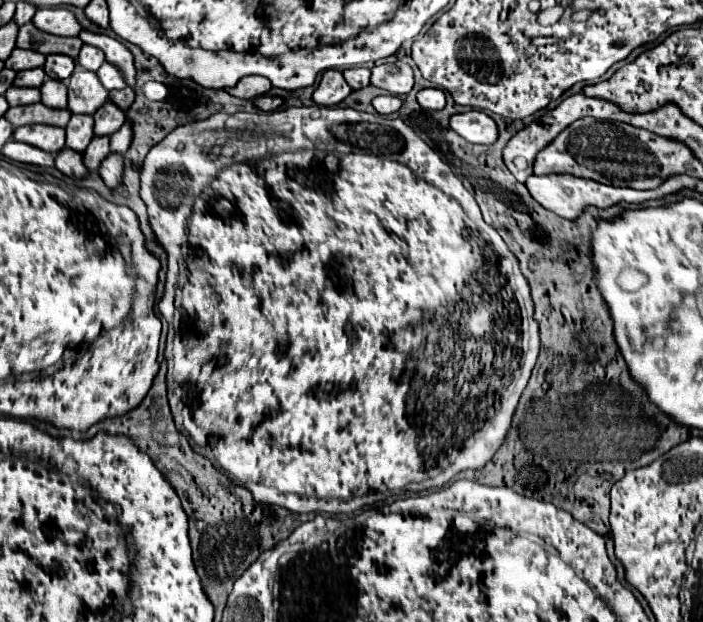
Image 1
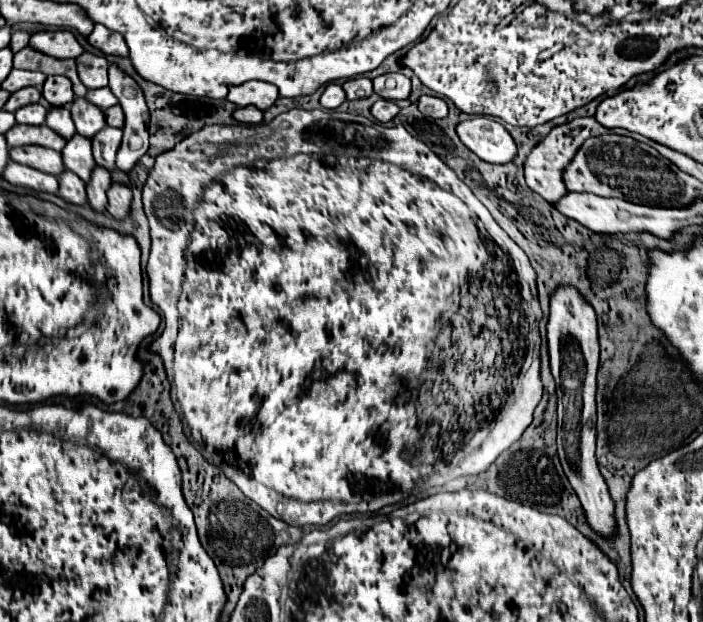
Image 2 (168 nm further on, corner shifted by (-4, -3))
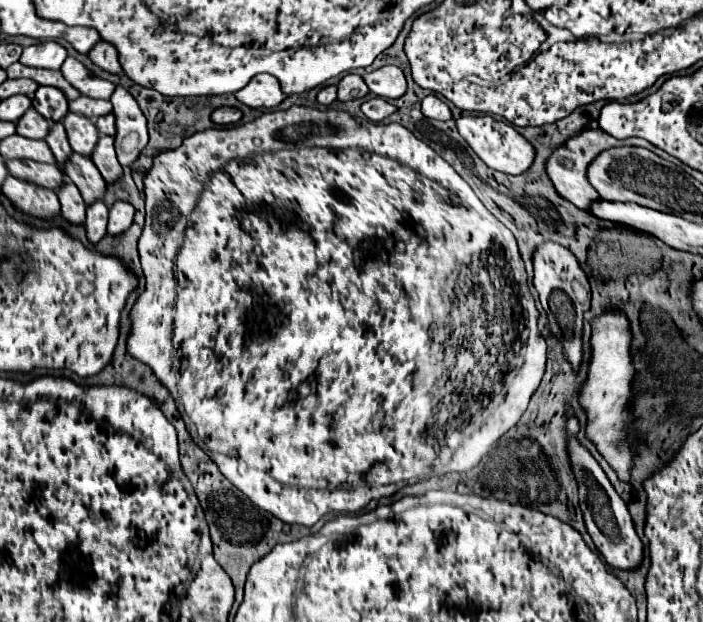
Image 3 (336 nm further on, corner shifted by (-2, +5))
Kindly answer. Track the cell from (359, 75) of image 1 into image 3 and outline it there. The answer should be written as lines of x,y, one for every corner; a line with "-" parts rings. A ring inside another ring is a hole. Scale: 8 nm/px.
347,74
343,76
343,80
339,82
339,94
337,94
337,100
341,102
347,102
347,100
355,100
355,98
363,98
369,88
365,86
363,78
357,76
357,74

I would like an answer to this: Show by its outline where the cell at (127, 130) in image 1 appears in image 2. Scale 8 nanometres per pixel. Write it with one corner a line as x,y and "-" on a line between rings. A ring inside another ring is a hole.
117,64
109,66
109,88
117,96
125,112
123,142
117,150
117,168
129,172
149,148
149,110
139,84
129,74
125,74

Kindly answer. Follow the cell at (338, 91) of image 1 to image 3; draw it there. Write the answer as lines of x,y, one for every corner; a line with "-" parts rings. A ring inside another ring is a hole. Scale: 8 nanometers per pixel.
325,86
325,88
317,94
317,102
323,104
323,106
331,104
335,98
337,98
337,86

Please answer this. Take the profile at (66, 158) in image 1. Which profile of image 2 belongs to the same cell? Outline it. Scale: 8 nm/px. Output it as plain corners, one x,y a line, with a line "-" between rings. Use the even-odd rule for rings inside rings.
67,170
59,176
59,194
73,204
85,204
87,202
85,182
79,176
73,176
73,172
67,172

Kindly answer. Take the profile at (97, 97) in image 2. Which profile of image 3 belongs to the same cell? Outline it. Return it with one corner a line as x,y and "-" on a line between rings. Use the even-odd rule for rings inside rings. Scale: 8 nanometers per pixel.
79,96
77,100
69,102
69,110
81,116
87,116
89,120
95,120
99,116
107,116
111,112
111,102
109,100
93,100
87,96

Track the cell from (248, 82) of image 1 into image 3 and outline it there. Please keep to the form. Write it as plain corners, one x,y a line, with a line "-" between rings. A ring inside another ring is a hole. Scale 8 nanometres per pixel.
259,74
251,80
251,84
247,84
247,88
239,90
235,98
249,108
275,108
287,98
287,94
283,94
275,76

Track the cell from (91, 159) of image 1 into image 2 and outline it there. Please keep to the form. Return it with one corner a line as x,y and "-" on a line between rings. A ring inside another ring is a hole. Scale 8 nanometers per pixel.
93,168
93,178
87,184
87,198
95,210
105,210
107,206
107,188
111,186
111,172
105,168

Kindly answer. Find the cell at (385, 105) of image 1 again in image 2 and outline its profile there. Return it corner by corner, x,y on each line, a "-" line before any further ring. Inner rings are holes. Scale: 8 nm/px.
379,100
373,104
371,114
379,120
379,122
389,122
391,118
395,118
399,114
399,106
395,102
389,100

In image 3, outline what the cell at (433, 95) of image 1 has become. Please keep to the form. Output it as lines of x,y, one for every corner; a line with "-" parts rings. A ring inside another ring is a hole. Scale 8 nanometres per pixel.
429,94
429,96
423,98
421,110
423,110
423,114
425,114
427,118
443,120
443,122
445,122
445,120
451,120
451,110
449,110
449,106
447,106
443,100
439,100
437,96
433,96
433,94

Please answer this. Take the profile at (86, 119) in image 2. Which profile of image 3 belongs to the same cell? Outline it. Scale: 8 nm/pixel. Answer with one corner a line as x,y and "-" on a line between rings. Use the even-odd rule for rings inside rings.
69,112
63,118
63,126
67,132
67,140
71,144
71,150
79,152
83,156
91,156
91,152
95,150
95,144
99,140
99,132
97,132
95,124
91,120
87,120
85,116

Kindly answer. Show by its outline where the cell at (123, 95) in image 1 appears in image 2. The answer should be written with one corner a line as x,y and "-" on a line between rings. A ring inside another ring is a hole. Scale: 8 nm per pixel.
115,104
113,108
107,108
107,110
105,110
105,120
107,120
109,126
117,126
117,128
121,128
121,126
123,126
123,118
125,118
125,116
123,116
119,104

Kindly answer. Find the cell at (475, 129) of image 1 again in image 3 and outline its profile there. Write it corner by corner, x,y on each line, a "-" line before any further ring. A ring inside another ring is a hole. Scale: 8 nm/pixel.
461,116
457,120
457,128
471,150
493,170
517,176
527,172
527,168
531,168
535,160
535,148
531,146
531,142
525,140
511,124
495,120
493,116

